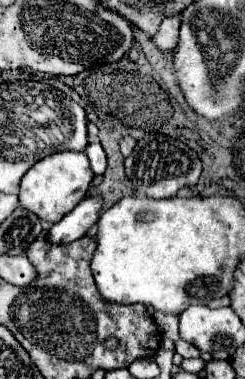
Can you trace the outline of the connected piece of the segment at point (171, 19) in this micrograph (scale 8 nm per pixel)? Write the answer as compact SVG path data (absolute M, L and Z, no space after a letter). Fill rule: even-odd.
M168 16L162 20L158 34L152 38L160 52L170 52L176 48L178 28L180 28L180 16Z

